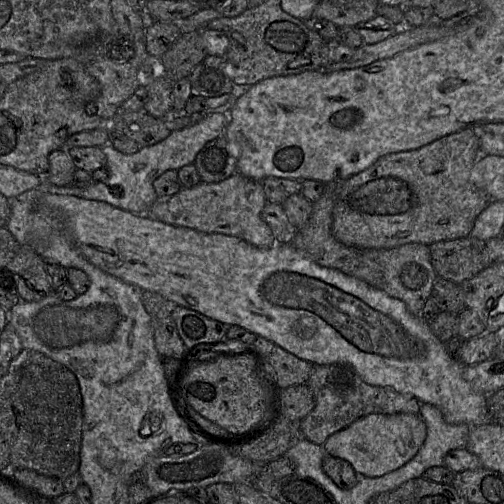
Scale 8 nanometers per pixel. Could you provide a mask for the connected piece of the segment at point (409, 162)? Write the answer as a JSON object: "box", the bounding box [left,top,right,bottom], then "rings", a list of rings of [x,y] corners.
{"box":[333,128,492,249],"rings":[[[466,128],[418,149],[380,157],[367,169],[341,182],[333,208],[333,235],[347,246],[385,249],[408,243],[429,246],[470,236],[477,216],[492,201],[489,194],[471,179],[471,170],[480,155],[479,132],[475,128]]]}

